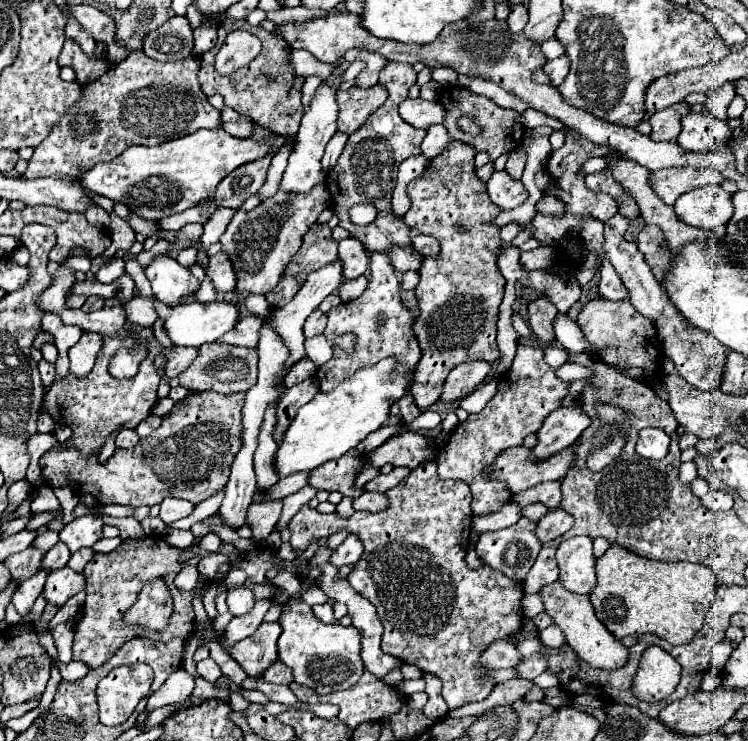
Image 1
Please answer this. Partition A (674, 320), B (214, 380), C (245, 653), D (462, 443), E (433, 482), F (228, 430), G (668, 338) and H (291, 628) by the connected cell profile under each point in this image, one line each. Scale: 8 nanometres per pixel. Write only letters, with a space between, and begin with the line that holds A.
A G
B
C
D
E
F
H

